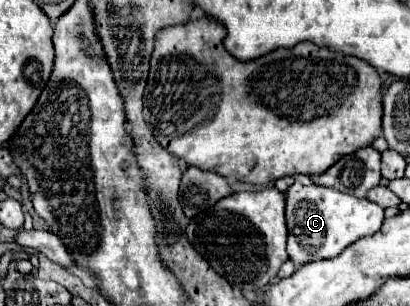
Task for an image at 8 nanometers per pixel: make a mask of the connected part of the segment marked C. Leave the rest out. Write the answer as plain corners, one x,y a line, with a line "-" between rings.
297,181
287,191
285,215
289,227
287,253
289,259
295,263
295,269
313,259
337,257
345,247
349,247
357,239
377,233
383,223
383,209
369,199
357,199
335,189
319,185
301,185

